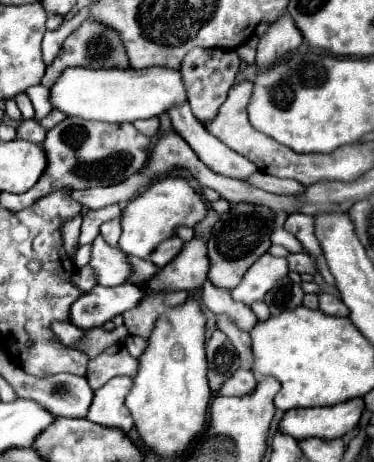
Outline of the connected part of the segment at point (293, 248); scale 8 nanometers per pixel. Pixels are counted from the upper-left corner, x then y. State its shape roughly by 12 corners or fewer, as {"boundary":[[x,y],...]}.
{"boundary":[[284,227],[274,229],[272,243],[286,247],[290,253],[306,249]]}

